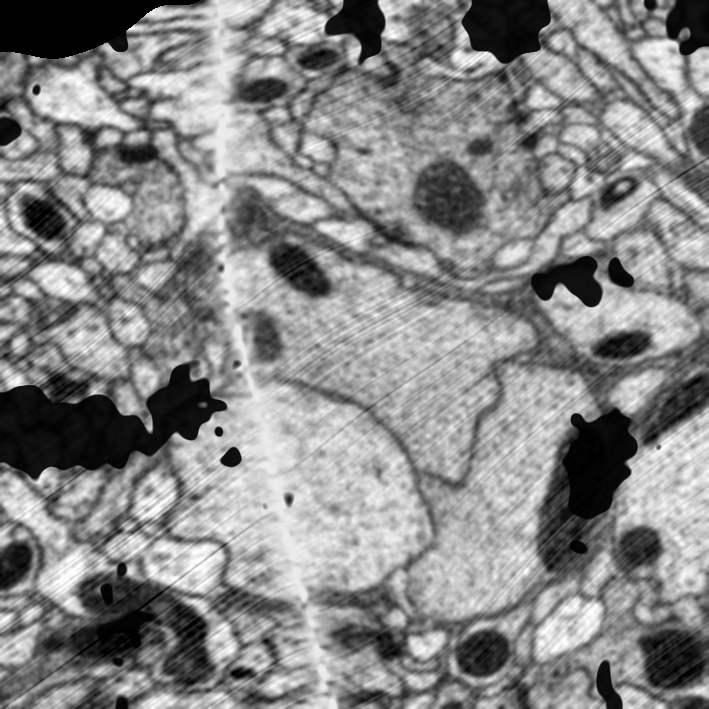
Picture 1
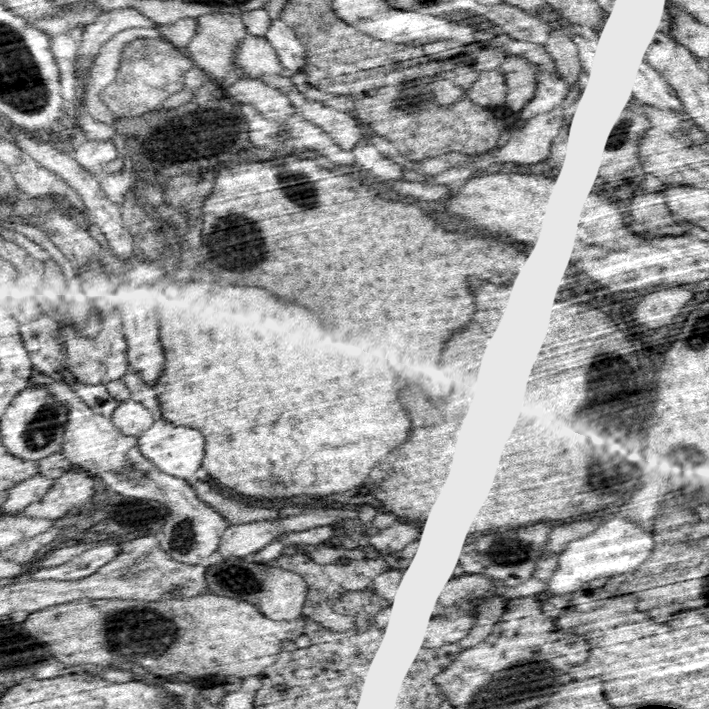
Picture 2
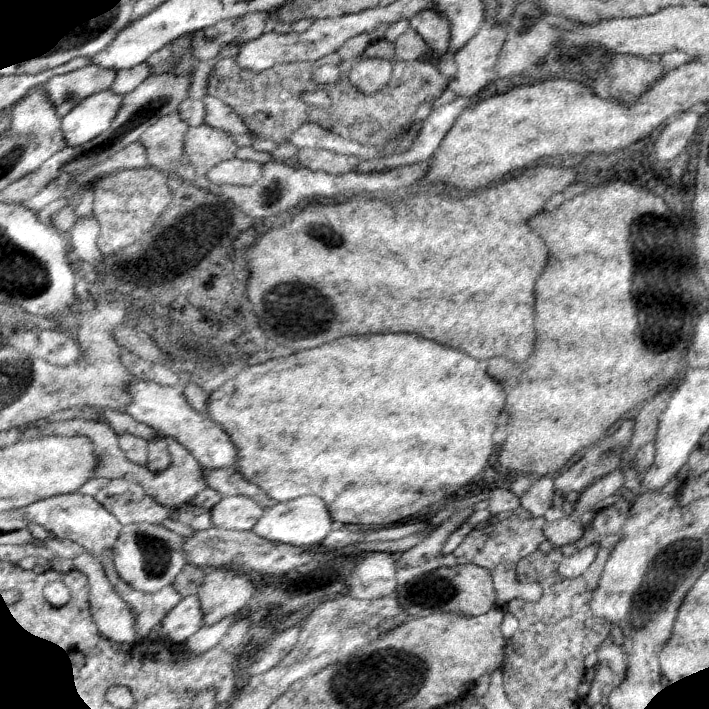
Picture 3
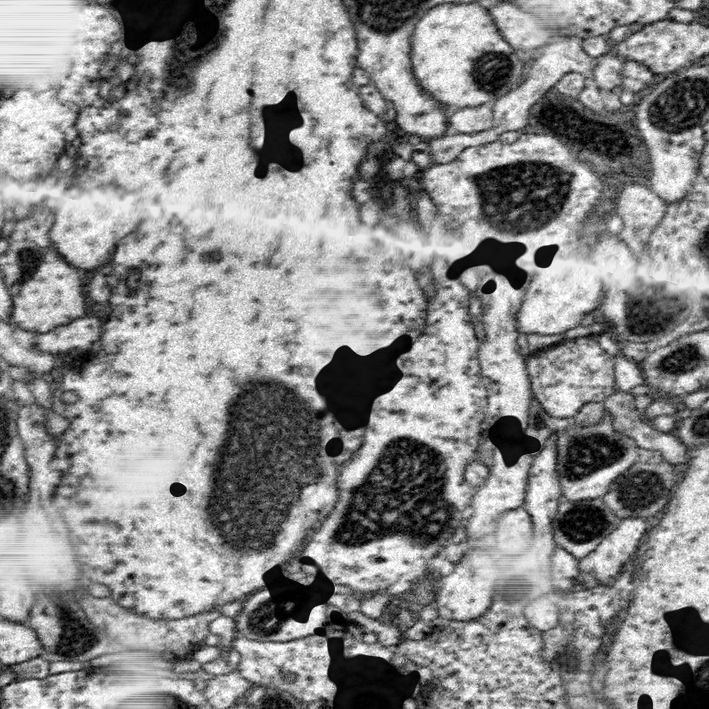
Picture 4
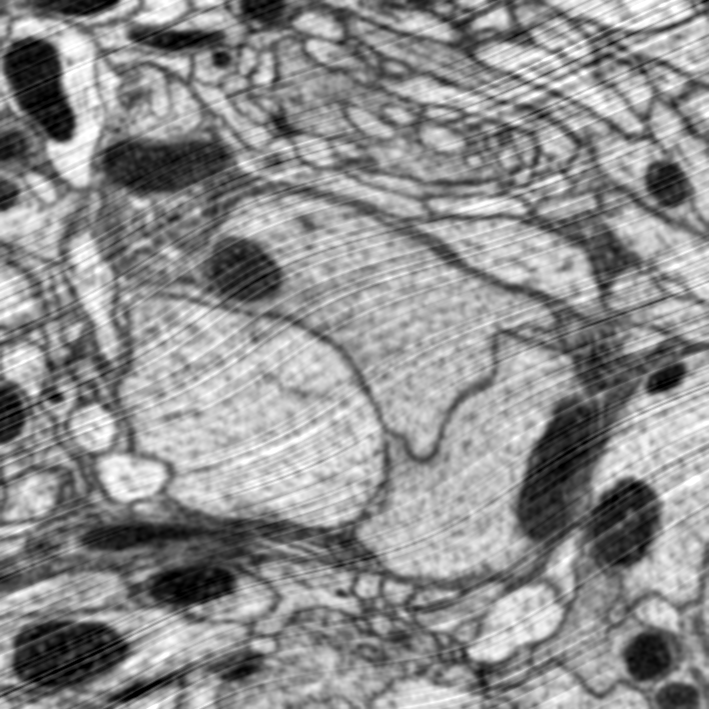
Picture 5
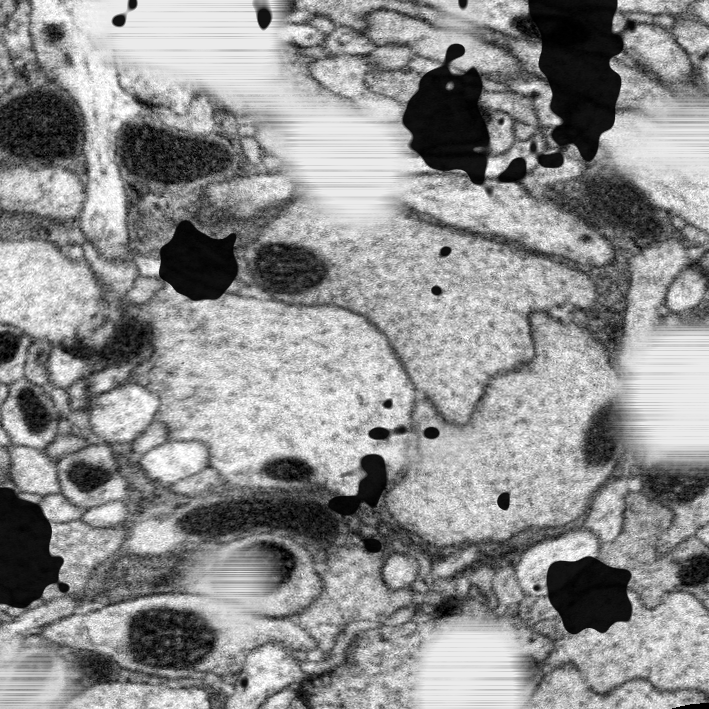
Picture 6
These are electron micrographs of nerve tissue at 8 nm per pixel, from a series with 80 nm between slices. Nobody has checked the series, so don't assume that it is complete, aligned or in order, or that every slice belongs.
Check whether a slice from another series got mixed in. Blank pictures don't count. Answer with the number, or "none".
4

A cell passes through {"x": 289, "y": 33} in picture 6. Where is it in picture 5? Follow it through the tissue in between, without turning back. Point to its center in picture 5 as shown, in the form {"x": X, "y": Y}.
{"x": 335, "y": 56}

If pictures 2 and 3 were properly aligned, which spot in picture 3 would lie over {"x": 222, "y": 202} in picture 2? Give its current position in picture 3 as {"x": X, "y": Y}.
{"x": 257, "y": 278}

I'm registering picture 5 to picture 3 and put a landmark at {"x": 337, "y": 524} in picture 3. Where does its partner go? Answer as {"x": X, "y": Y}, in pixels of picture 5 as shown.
{"x": 171, "y": 497}

